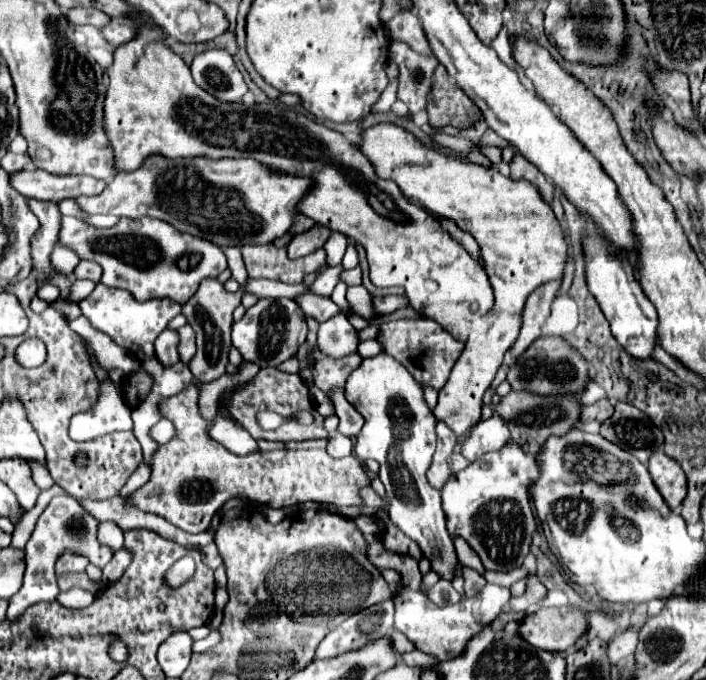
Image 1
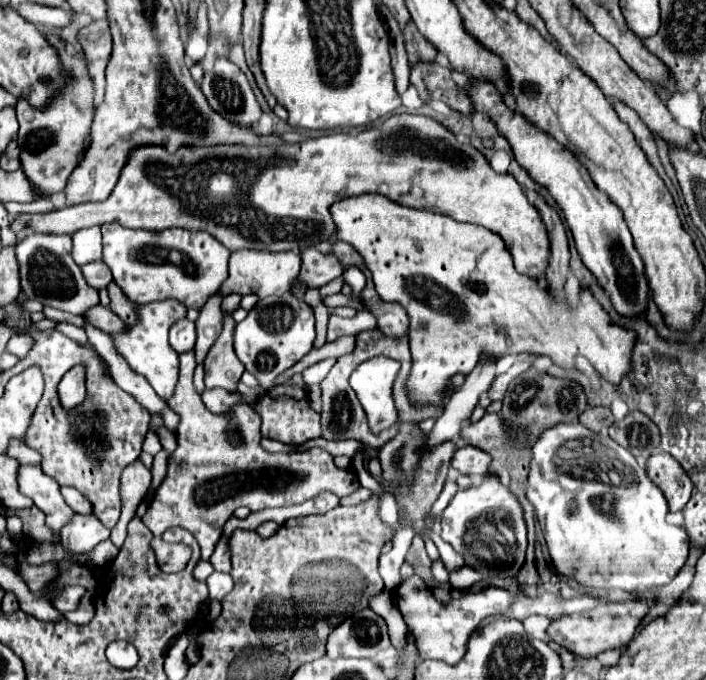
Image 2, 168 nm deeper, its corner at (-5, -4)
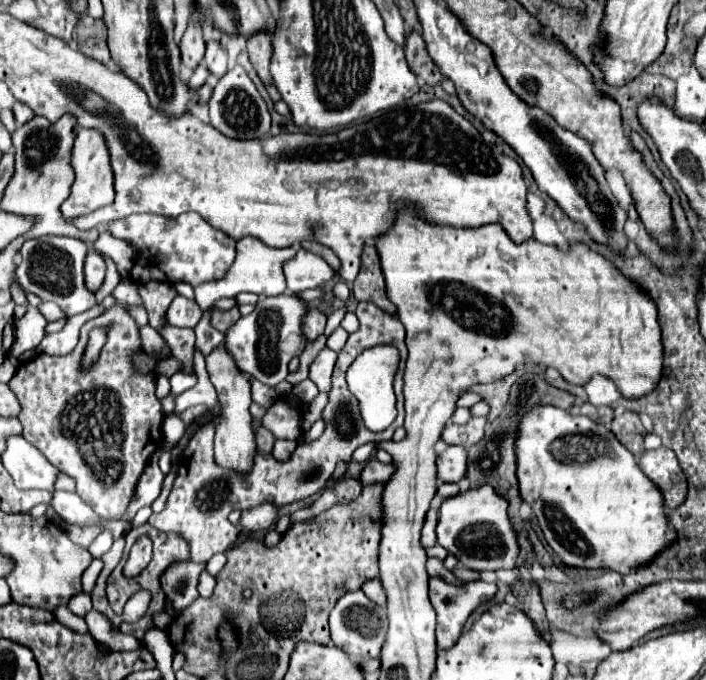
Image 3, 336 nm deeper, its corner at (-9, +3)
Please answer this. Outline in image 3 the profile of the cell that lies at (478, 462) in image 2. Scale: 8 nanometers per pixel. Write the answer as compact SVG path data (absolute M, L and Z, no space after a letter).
M449 446L437 458L437 478L443 482L459 482L467 474L467 450L463 446Z

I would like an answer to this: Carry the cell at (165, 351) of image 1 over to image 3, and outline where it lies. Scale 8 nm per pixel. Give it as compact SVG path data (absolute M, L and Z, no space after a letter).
M177 296L167 310L169 324L177 328L195 328L202 316L203 310L183 296Z

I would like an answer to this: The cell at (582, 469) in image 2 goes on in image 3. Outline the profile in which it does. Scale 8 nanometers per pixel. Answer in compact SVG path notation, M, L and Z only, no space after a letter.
M537 406L525 422L517 438L517 478L521 498L533 508L547 544L565 566L631 574L649 566L663 550L671 548L679 534L669 526L663 510L661 490L641 472L633 454L615 438L615 434L587 416L571 416L555 406Z

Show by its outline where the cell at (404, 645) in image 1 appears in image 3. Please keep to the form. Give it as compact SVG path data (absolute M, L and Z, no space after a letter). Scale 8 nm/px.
M379 578L365 582L365 584L363 584L363 592L365 592L365 594L367 594L375 604L386 606L387 594L385 594L385 588L383 588L383 584L381 584Z

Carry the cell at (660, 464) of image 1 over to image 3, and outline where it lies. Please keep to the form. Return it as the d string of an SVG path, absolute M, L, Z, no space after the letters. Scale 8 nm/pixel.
M669 448L647 450L639 458L639 468L659 486L663 492L665 508L675 510L687 498L687 478L677 462L677 456Z

